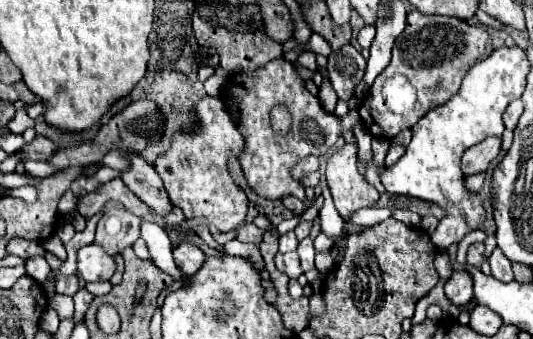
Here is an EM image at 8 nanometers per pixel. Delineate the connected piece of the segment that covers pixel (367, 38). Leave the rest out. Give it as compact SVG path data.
M364 26L362 30L360 30L360 34L358 34L358 42L360 42L360 46L362 48L370 48L370 44L372 44L376 34L375 26Z

